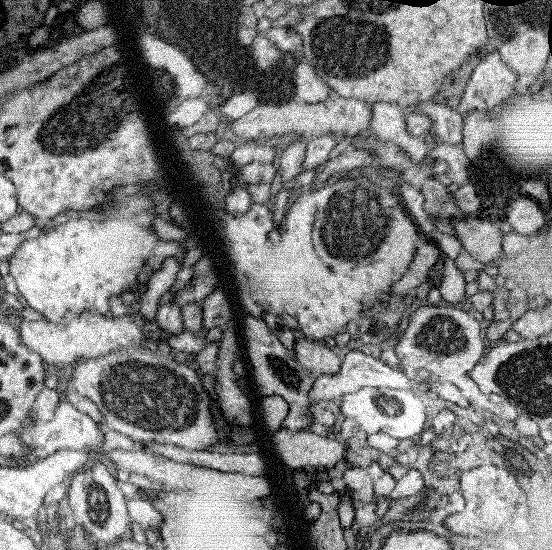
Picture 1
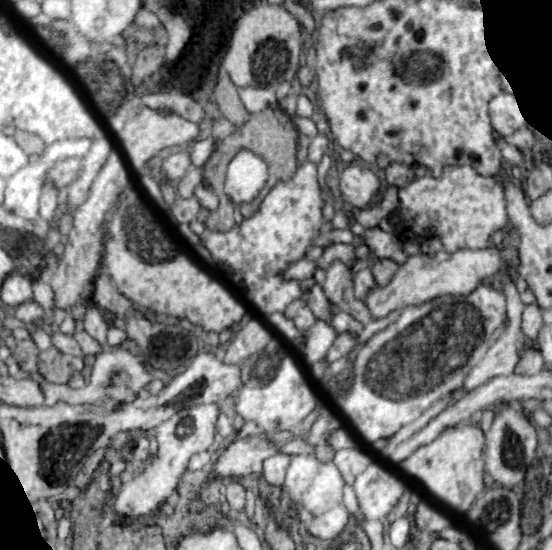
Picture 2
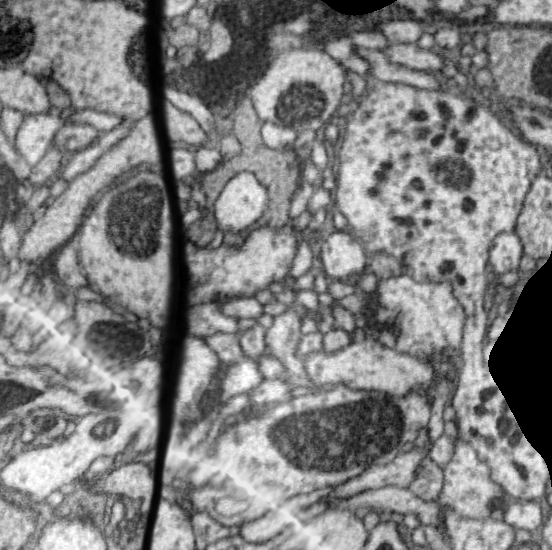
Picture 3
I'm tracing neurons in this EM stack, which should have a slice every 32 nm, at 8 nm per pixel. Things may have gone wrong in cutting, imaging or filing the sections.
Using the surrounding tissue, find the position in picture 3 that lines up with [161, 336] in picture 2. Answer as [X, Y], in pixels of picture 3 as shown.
[111, 327]

